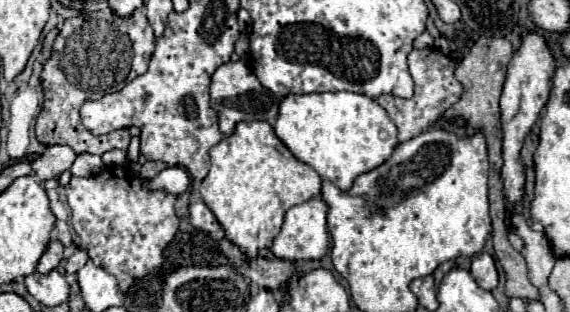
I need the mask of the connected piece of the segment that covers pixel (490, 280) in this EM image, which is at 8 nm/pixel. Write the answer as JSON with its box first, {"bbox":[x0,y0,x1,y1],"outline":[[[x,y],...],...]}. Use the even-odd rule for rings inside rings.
{"bbox":[470,254,498,290],"outline":[[[478,254],[472,260],[470,274],[478,282],[478,286],[484,290],[494,290],[498,284],[498,272],[496,272],[496,266],[490,254]]]}

